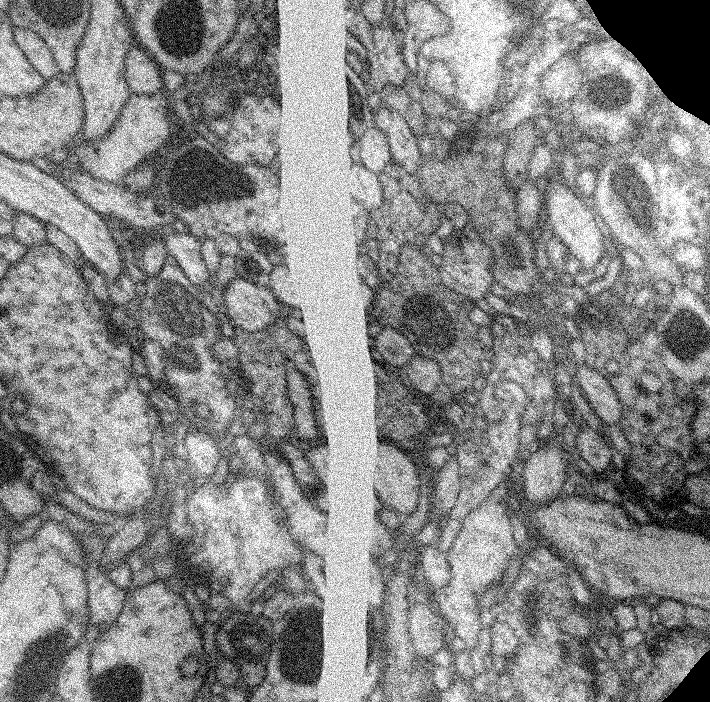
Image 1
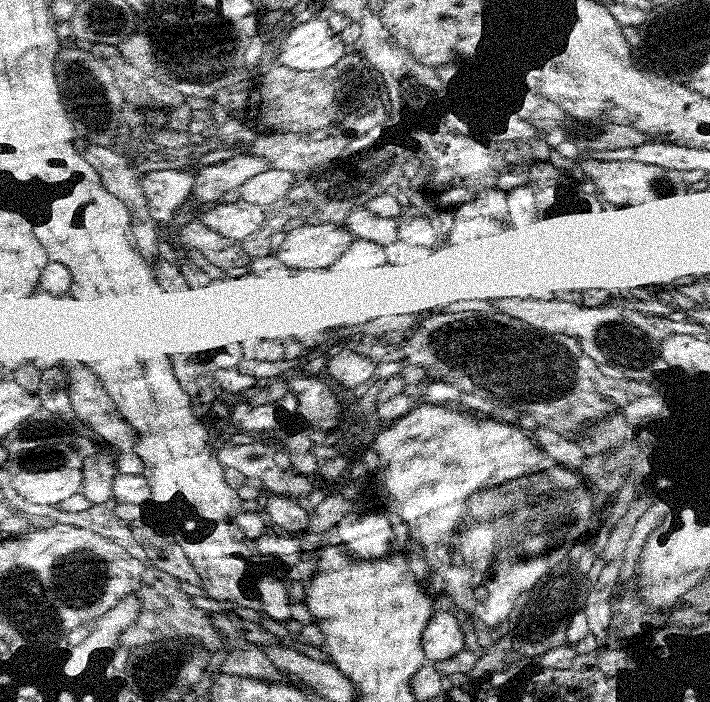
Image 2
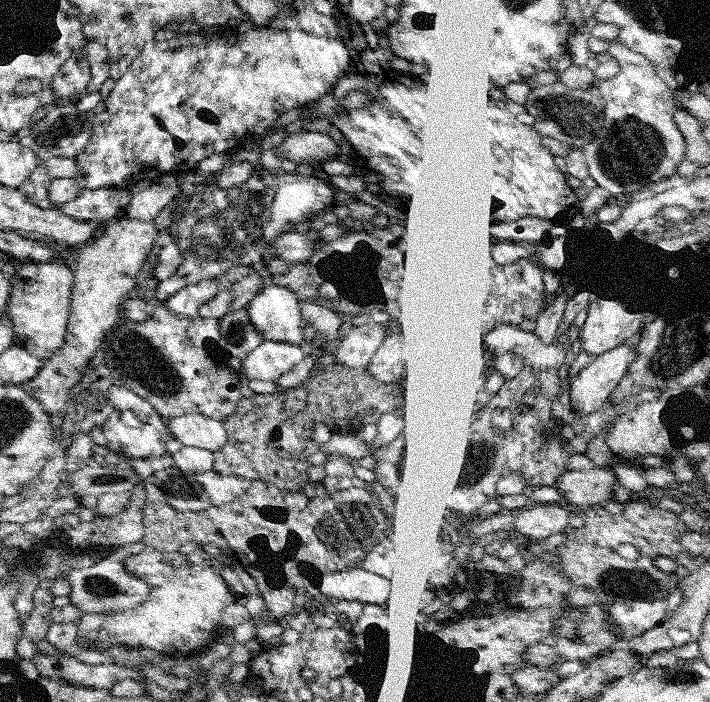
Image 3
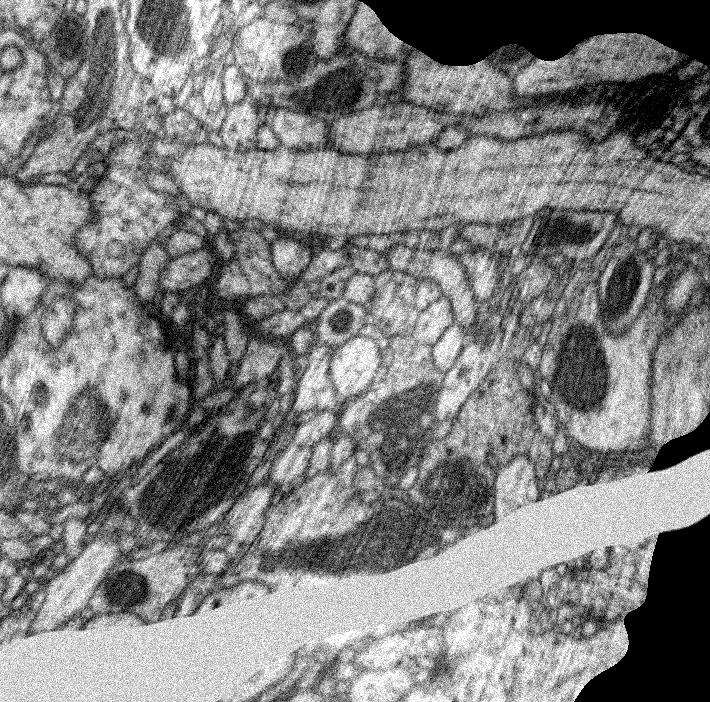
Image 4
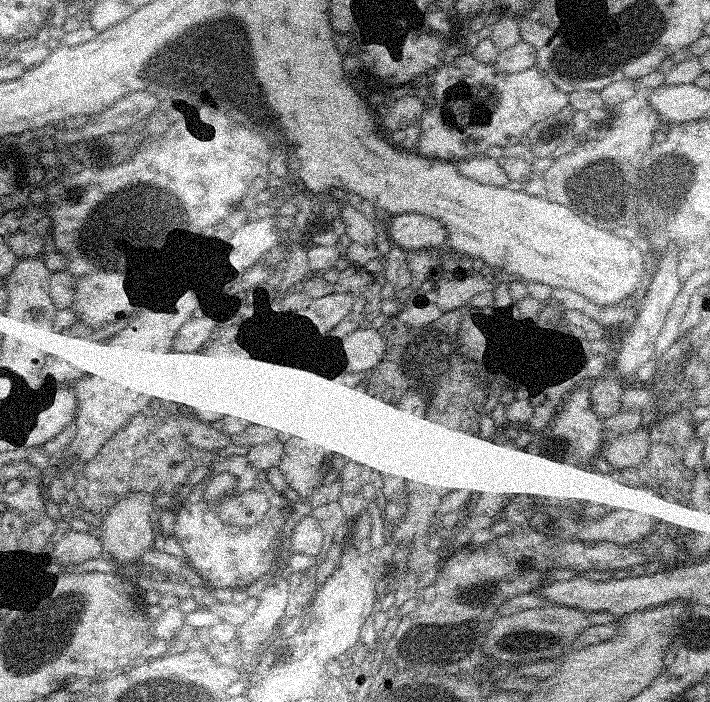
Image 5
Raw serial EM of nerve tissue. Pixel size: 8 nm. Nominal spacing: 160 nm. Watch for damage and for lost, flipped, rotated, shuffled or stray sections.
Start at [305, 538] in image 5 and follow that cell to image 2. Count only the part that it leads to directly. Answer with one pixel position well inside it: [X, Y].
[237, 219]

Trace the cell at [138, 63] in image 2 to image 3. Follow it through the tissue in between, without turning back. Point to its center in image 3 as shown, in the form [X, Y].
[183, 618]

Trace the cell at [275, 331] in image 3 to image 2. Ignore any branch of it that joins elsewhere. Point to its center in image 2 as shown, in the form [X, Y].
[362, 259]

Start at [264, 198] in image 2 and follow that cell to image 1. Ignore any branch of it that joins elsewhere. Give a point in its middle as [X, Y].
[374, 150]

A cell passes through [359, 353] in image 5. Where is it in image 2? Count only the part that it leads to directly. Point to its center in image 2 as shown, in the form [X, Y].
[311, 248]

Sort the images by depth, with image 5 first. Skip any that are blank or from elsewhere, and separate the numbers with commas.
5, 1, 3, 4, 2

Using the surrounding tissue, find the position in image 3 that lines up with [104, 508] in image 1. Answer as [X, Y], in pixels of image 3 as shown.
[293, 39]

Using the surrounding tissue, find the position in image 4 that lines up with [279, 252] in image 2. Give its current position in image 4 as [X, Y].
[372, 342]

